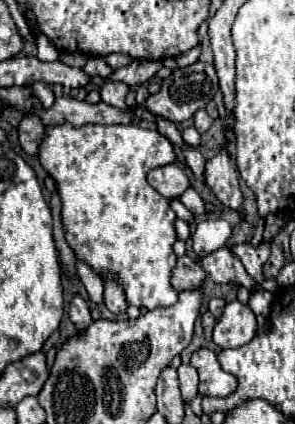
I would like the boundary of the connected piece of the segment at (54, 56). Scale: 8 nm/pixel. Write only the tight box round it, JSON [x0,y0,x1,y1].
[37,33,59,61]

